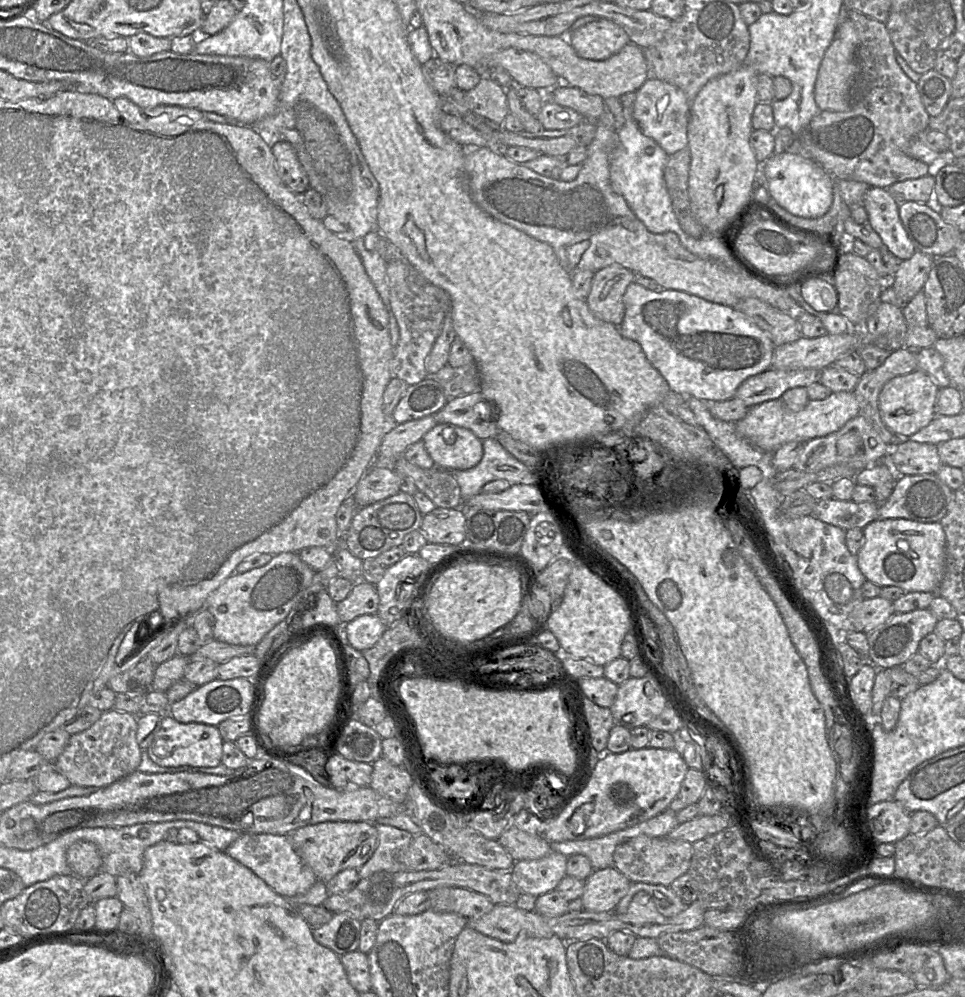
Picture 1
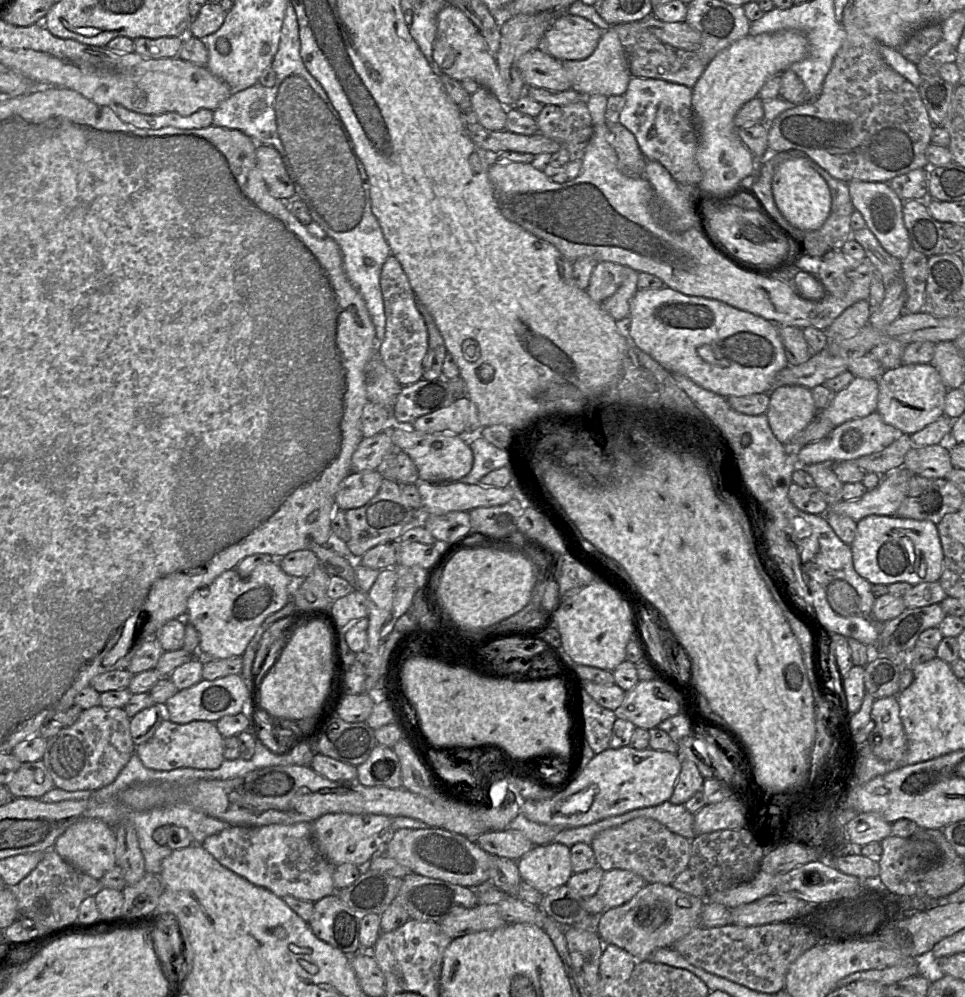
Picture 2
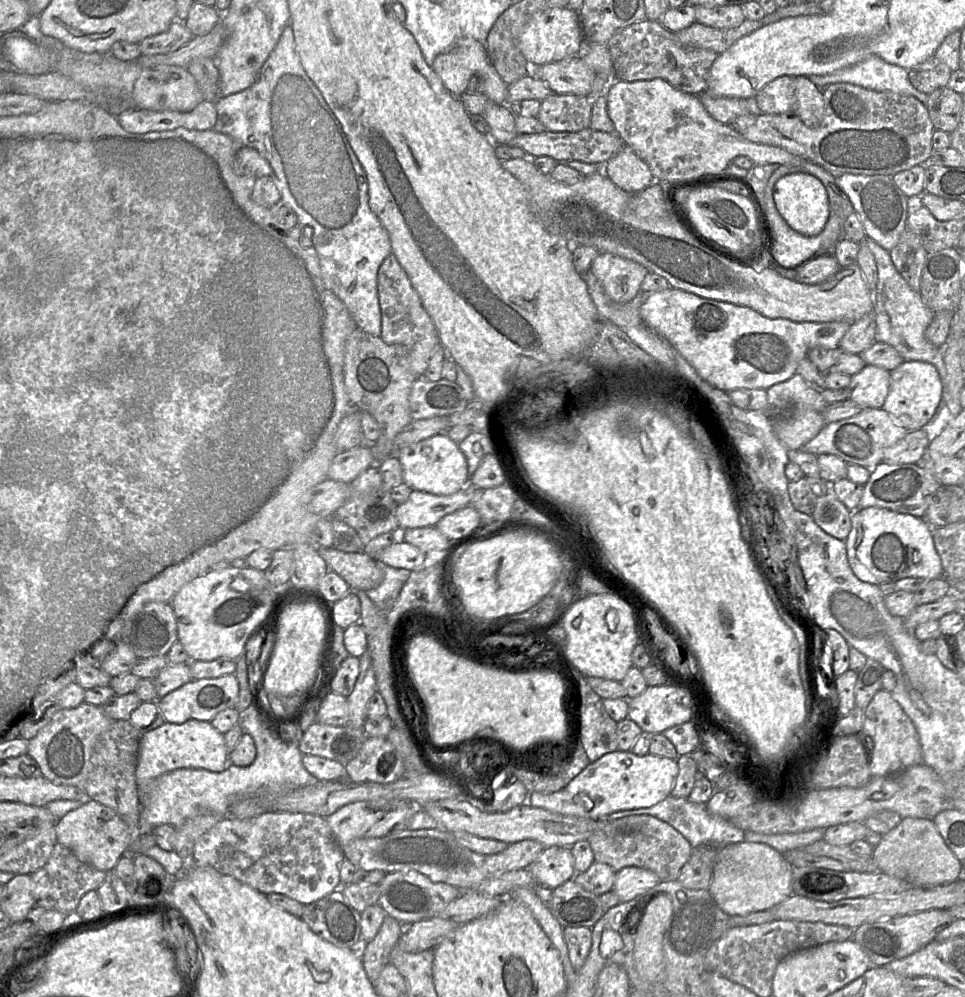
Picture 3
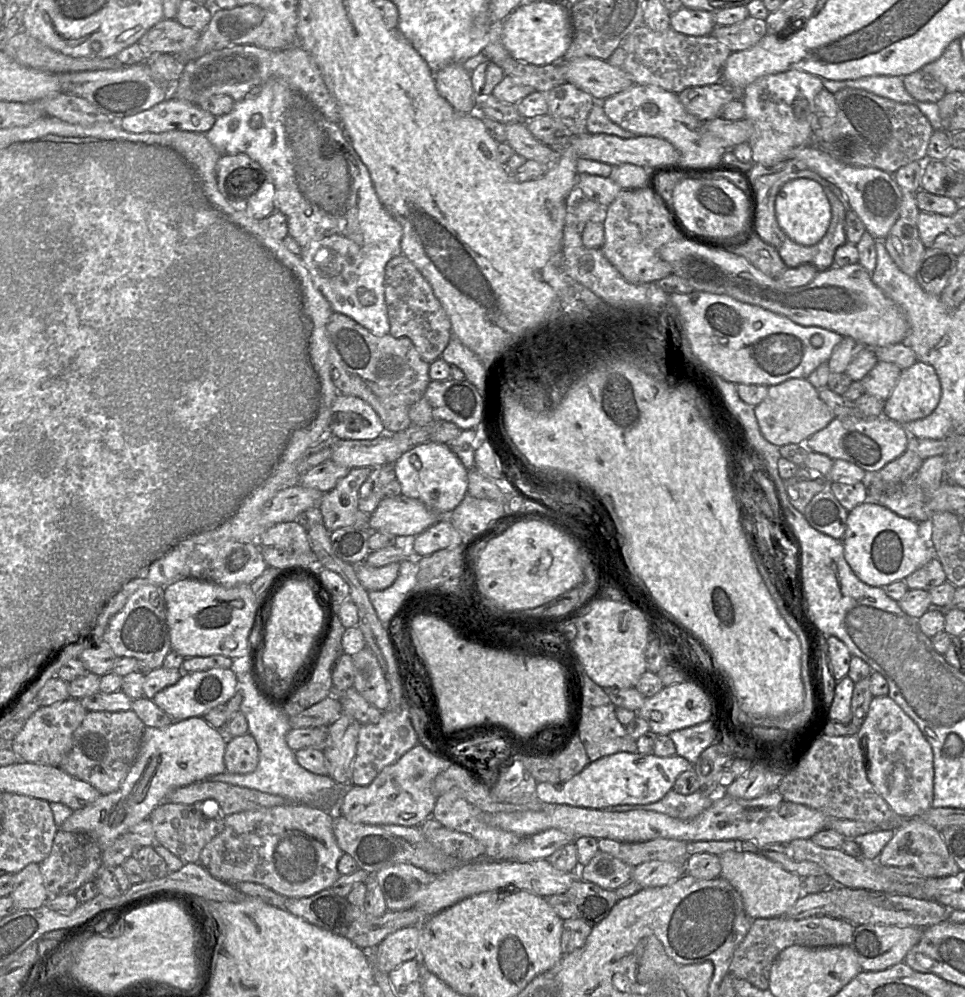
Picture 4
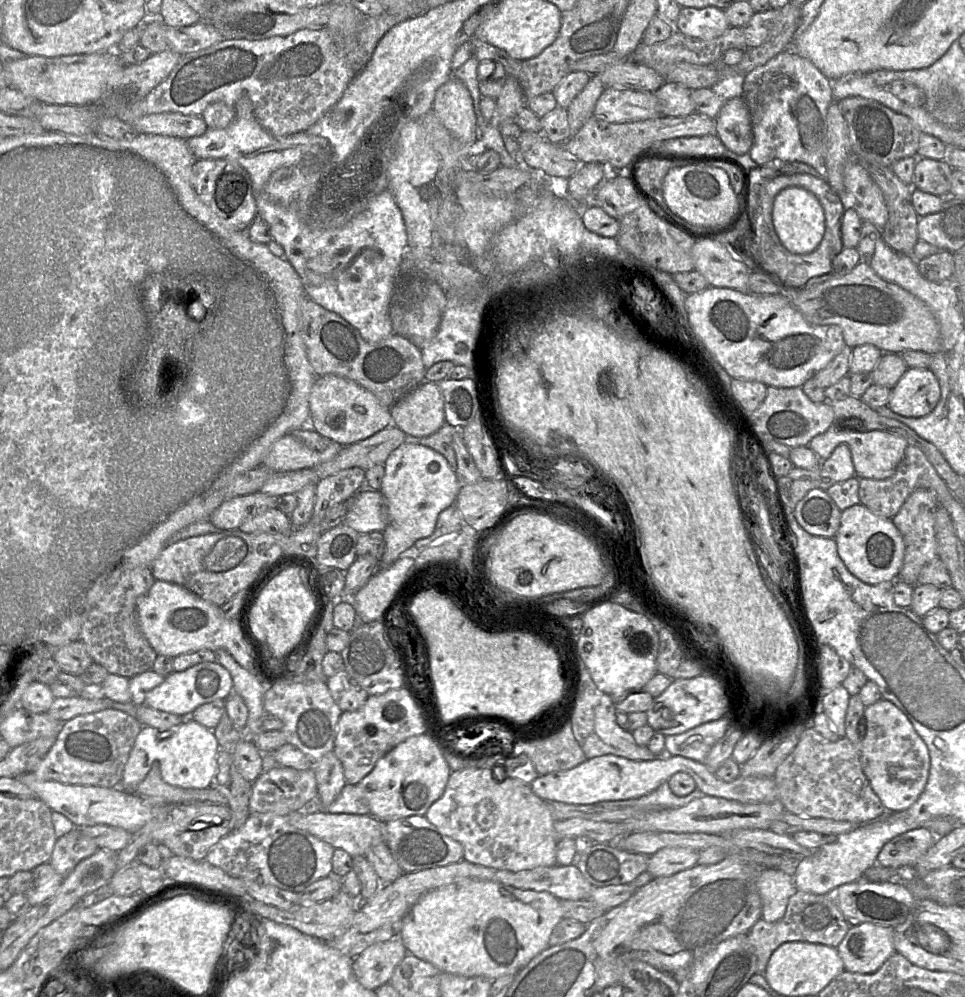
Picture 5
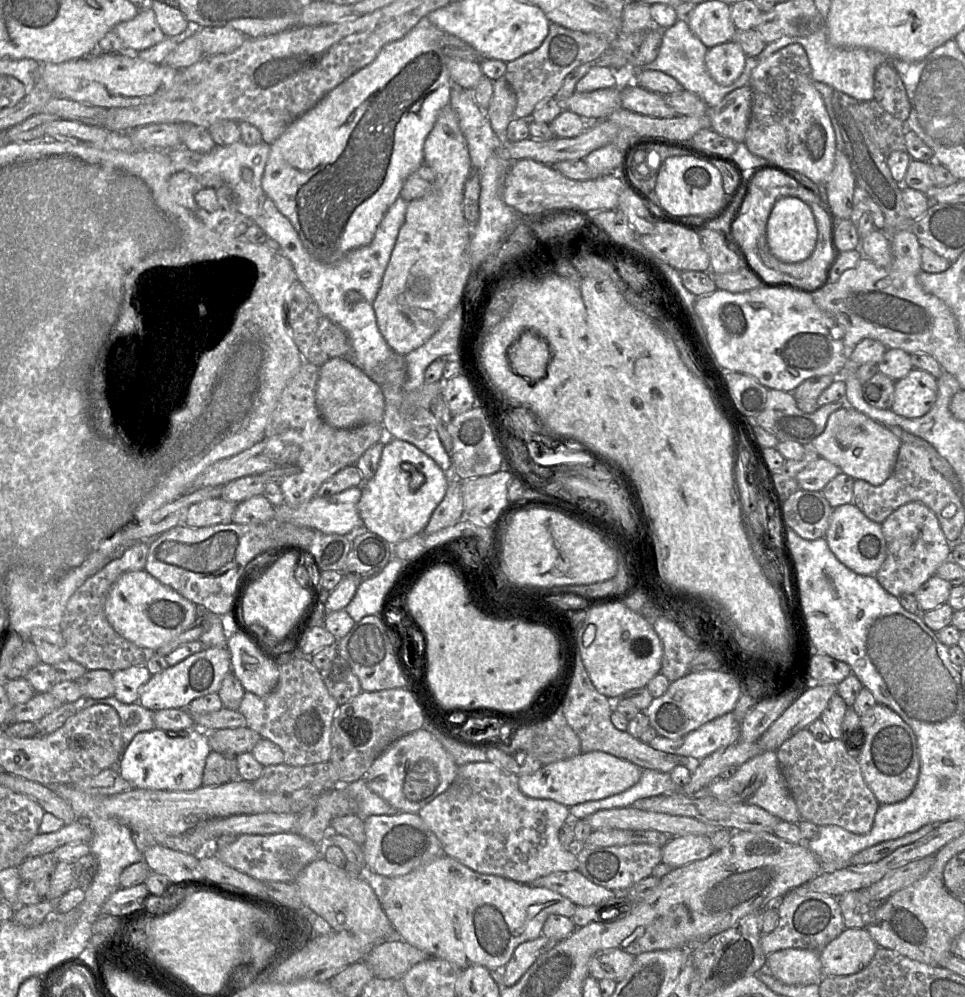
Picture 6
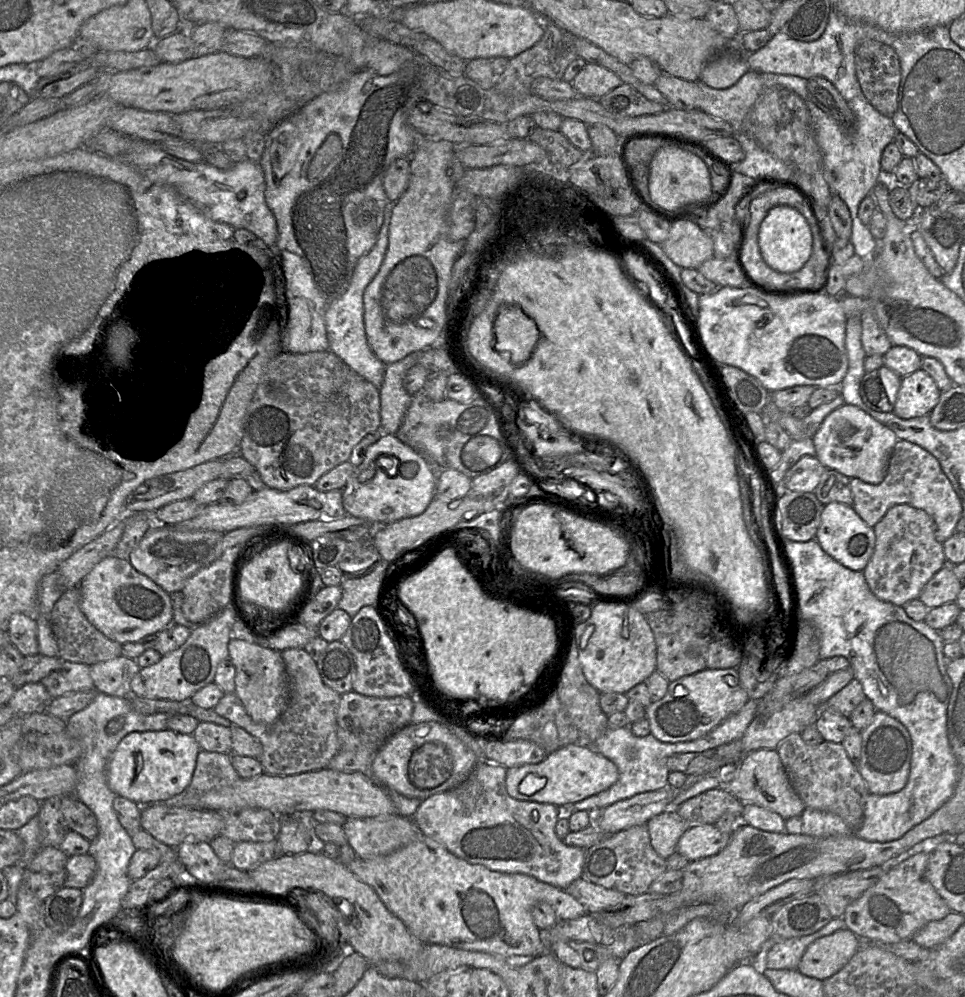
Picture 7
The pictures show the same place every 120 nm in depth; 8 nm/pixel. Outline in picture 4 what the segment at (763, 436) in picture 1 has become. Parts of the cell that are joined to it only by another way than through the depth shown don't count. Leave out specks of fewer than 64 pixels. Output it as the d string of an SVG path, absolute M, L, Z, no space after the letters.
M879 361L874 368L860 380L864 393L875 396L884 402L897 385L902 370L890 362Z

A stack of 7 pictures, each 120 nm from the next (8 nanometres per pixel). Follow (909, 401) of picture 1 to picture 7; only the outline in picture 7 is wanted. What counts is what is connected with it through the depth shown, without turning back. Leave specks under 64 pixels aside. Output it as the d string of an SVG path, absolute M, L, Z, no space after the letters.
M919 369L901 379L893 412L902 419L929 415L938 403L940 394L934 379Z

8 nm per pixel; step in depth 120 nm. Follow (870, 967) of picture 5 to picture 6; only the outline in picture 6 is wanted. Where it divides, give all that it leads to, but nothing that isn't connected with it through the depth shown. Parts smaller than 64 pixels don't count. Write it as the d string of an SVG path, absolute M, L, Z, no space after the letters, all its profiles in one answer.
M845 928L819 952L824 977L852 975L863 970L878 947L865 928Z

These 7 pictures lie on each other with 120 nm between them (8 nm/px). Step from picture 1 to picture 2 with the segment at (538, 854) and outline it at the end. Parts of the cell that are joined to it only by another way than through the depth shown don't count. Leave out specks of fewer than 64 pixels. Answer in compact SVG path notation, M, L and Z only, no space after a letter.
M511 829L486 831L474 838L474 841L485 852L514 861L518 861L534 847L520 831Z

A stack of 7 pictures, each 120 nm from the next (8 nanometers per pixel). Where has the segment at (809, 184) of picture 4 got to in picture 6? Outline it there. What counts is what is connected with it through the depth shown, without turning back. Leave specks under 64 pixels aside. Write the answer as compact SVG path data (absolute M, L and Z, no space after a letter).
M795 197L778 199L769 215L766 239L771 253L784 263L798 263L806 260L813 252L817 241L817 226L811 207Z

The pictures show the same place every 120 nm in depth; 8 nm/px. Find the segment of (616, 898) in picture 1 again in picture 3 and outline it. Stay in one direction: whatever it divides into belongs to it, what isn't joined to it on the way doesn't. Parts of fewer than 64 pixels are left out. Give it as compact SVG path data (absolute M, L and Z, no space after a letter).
M625 867L615 874L612 891L620 903L646 894L661 882L653 871L639 867Z

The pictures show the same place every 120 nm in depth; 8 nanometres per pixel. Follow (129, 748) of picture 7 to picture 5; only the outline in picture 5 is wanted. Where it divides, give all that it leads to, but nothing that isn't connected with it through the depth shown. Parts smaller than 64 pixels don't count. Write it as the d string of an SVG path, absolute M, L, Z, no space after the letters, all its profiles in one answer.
M192 719L183 720L168 730L142 726L123 772L122 790L134 792L155 762L159 764L161 776L166 783L182 788L206 788L215 782L218 751L219 744L213 730Z

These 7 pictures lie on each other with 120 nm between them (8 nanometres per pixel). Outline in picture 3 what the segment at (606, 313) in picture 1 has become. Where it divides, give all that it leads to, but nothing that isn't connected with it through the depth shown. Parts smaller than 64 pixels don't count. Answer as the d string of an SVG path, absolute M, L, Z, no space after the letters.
M599 253L590 272L599 280L607 297L617 304L636 299L649 273L641 264L610 253Z

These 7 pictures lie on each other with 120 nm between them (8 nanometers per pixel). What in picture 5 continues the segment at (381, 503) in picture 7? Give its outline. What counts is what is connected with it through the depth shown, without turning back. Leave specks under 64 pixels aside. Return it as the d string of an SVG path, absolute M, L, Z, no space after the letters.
M405 442L395 449L385 462L385 475L380 492L385 498L388 523L382 532L385 550L379 569L388 568L400 554L415 542L430 536L439 514L456 502L460 481L445 457L432 448Z

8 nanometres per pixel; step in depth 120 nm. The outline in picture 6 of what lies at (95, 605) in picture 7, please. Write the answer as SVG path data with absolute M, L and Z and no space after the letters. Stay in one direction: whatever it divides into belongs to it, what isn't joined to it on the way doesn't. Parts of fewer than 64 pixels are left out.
M144 570L124 573L116 580L106 597L104 612L109 624L120 636L151 652L190 630L200 616L196 604Z

